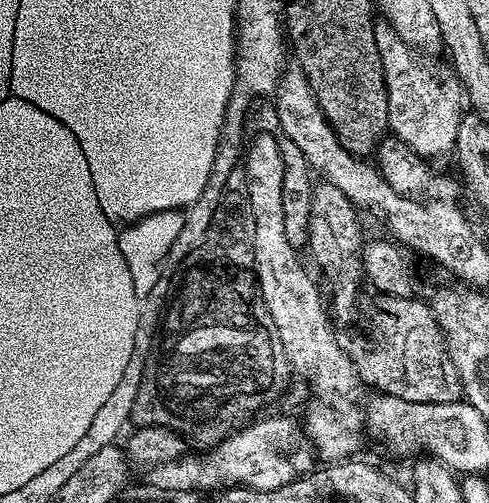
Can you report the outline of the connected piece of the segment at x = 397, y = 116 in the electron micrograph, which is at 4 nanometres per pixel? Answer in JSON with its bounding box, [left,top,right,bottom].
[375,19,464,163]

